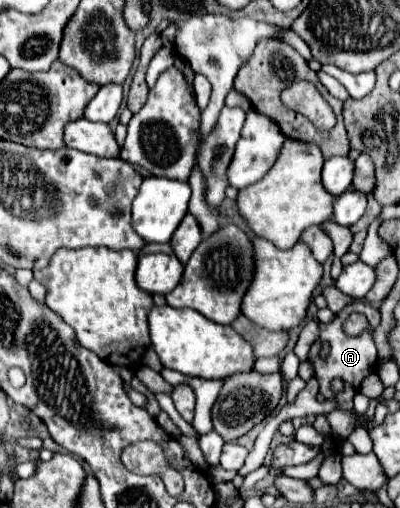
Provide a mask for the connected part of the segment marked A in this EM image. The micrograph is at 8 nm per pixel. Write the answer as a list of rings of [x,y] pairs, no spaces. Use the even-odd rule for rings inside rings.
[[[357,301],[357,303],[353,303],[353,305],[349,305],[349,307],[345,307],[331,323],[327,323],[327,325],[321,325],[321,337],[319,337],[319,341],[311,347],[311,351],[309,351],[309,361],[313,363],[313,367],[315,367],[315,377],[317,377],[317,381],[319,381],[319,391],[325,395],[325,399],[335,399],[335,397],[339,397],[335,391],[331,391],[331,381],[333,379],[341,379],[343,383],[345,383],[345,387],[343,387],[343,391],[341,391],[341,409],[353,409],[353,395],[359,391],[359,385],[361,385],[361,381],[371,373],[371,369],[375,371],[375,367],[377,367],[377,349],[375,349],[375,343],[373,343],[373,337],[371,337],[371,331],[367,331],[367,333],[363,333],[363,335],[359,335],[359,337],[349,337],[347,333],[343,333],[343,323],[347,321],[347,317],[353,313],[353,311],[357,311],[357,313],[363,313],[367,319],[369,319],[369,325],[371,325],[371,329],[375,329],[377,327],[377,323],[381,321],[381,315],[379,315],[379,309],[375,309],[373,305],[369,305],[367,301]],[[323,343],[329,343],[329,355],[323,359],[321,357],[321,345]]]

